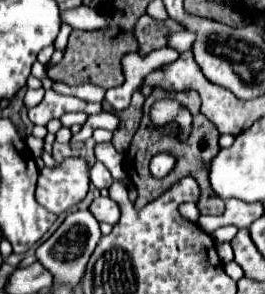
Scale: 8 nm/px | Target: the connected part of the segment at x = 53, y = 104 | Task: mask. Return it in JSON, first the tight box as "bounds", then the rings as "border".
{"bounds":[29,90,103,124],"border":[[[47,90],[45,98],[29,110],[29,118],[33,124],[47,124],[51,118],[59,118],[65,112],[85,112],[85,114],[101,114],[103,106],[101,104],[91,104],[91,102],[83,102],[79,98],[71,98],[71,96],[63,96],[59,92]]]}

